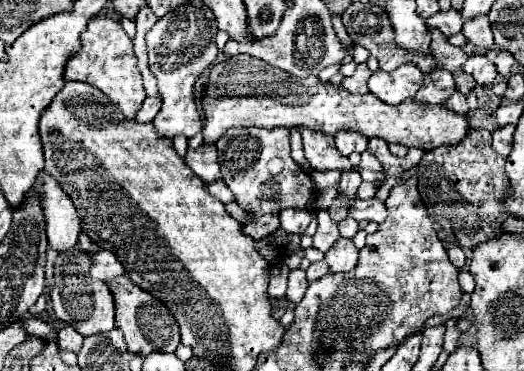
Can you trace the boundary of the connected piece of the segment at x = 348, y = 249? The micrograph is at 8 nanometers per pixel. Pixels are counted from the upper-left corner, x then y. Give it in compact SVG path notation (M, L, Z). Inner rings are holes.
M338 239L326 253L326 261L330 265L330 271L346 273L358 265L358 249L354 247L352 239Z

